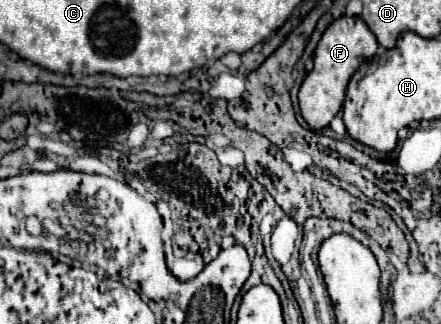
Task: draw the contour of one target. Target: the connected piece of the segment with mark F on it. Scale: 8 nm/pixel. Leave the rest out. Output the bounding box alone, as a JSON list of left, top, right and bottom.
[299,16,379,130]

